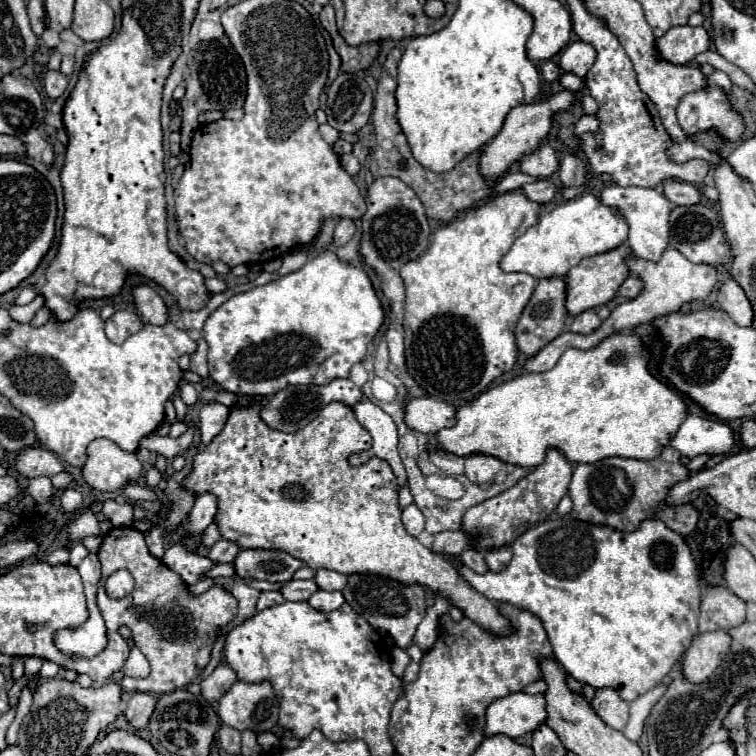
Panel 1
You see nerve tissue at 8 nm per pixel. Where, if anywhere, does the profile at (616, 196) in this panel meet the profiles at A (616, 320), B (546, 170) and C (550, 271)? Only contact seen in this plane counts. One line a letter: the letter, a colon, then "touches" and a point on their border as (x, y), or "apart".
A: touches (649, 259)
B: apart
C: touches (618, 215)

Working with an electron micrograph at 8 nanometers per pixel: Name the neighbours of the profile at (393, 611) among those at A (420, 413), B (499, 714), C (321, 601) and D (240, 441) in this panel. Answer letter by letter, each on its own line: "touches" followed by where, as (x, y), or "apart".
A: apart
B: apart
C: touches (343, 596)
D: touches (390, 579)

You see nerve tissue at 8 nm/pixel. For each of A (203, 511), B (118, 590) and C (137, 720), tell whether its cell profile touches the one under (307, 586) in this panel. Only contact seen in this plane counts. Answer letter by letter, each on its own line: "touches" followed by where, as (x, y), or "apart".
A: apart
B: apart
C: apart

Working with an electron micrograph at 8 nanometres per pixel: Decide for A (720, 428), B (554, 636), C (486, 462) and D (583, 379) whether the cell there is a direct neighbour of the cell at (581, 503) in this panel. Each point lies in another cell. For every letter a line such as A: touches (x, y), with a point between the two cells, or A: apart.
A: touches (677, 449)
B: touches (629, 531)
C: apart
D: touches (625, 457)

